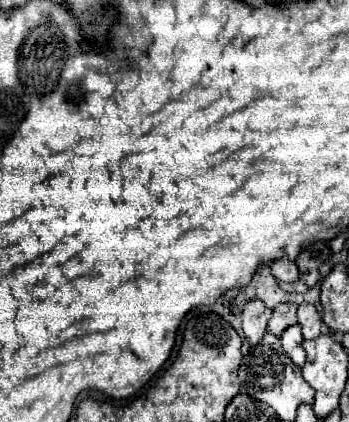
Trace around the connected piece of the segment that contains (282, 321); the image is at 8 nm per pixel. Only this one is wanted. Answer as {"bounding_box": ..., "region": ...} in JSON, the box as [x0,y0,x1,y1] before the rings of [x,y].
{"bounding_box":[269,304,297,336],"region":[[[279,304],[269,318],[269,332],[281,336],[285,328],[297,324],[297,304]]]}

